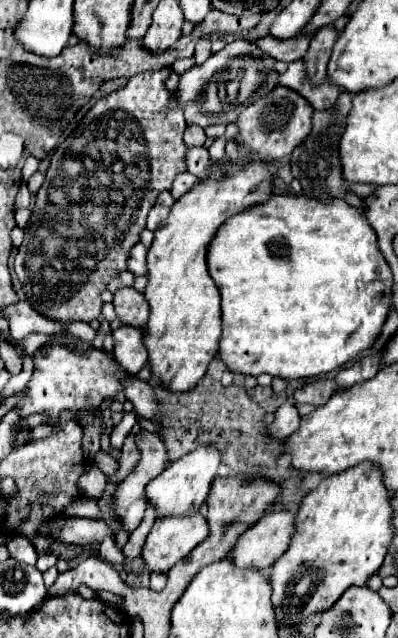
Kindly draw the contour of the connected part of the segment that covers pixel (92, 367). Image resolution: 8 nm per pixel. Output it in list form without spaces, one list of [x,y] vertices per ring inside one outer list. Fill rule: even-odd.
[[[50,343],[36,351],[36,367],[28,383],[28,395],[18,403],[18,409],[22,417],[46,413],[48,423],[54,423],[62,411],[72,411],[78,419],[80,409],[92,411],[92,407],[98,407],[102,399],[114,399],[120,391],[124,391],[126,377],[132,375],[124,371],[114,355],[102,349],[92,349],[88,355],[76,355],[64,345]]]

